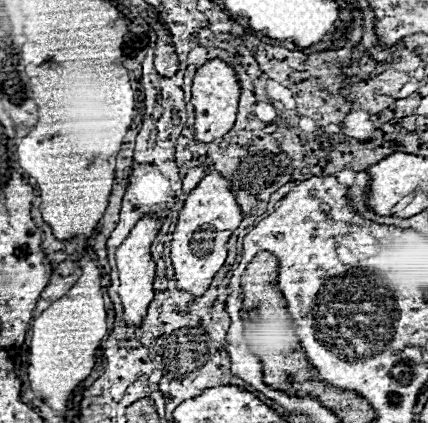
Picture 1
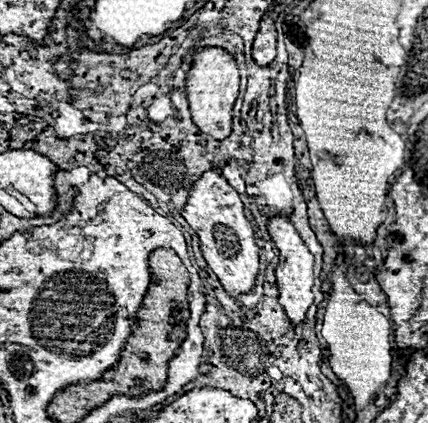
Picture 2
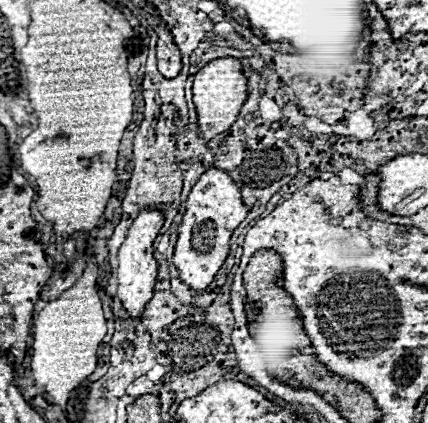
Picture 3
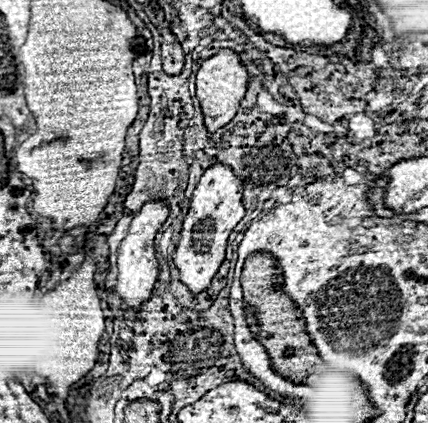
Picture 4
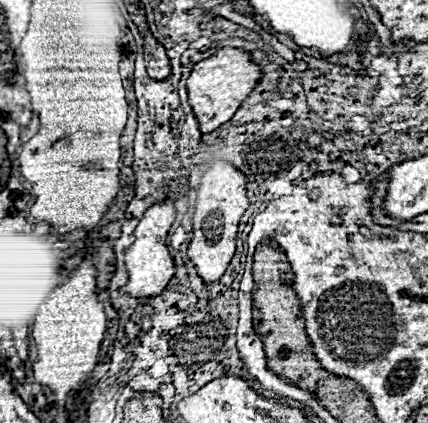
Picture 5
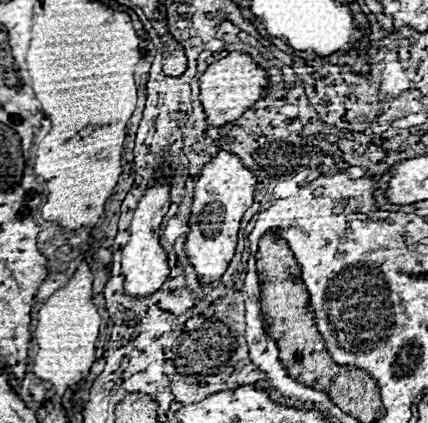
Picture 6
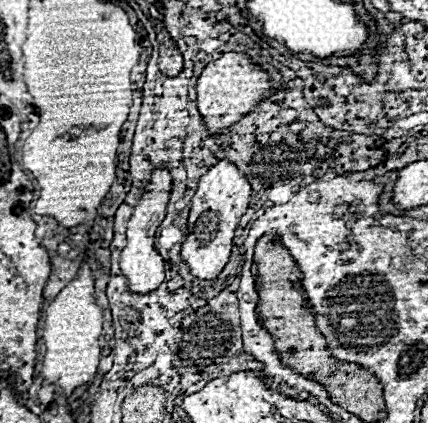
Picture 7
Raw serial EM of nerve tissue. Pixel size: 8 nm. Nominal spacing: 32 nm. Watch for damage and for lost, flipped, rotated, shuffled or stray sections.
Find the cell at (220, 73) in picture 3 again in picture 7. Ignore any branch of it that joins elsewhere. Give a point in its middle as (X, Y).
(228, 89)

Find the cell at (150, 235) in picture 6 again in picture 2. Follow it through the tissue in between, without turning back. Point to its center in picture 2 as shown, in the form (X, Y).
(294, 276)

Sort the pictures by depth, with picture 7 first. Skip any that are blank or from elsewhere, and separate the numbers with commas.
7, 6, 5, 4, 3, 2, 1

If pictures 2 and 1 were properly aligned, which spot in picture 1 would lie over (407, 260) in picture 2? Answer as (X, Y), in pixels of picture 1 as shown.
(21, 254)

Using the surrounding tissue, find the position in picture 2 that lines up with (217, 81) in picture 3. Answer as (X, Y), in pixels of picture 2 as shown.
(213, 72)

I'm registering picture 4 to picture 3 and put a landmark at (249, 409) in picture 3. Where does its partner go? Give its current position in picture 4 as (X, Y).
(251, 410)

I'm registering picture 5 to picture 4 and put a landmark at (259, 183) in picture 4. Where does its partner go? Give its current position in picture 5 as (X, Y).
(259, 175)

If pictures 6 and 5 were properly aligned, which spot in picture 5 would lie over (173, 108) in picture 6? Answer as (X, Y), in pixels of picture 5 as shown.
(165, 118)

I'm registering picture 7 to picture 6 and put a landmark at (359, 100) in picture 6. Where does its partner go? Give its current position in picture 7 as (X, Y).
(360, 100)

